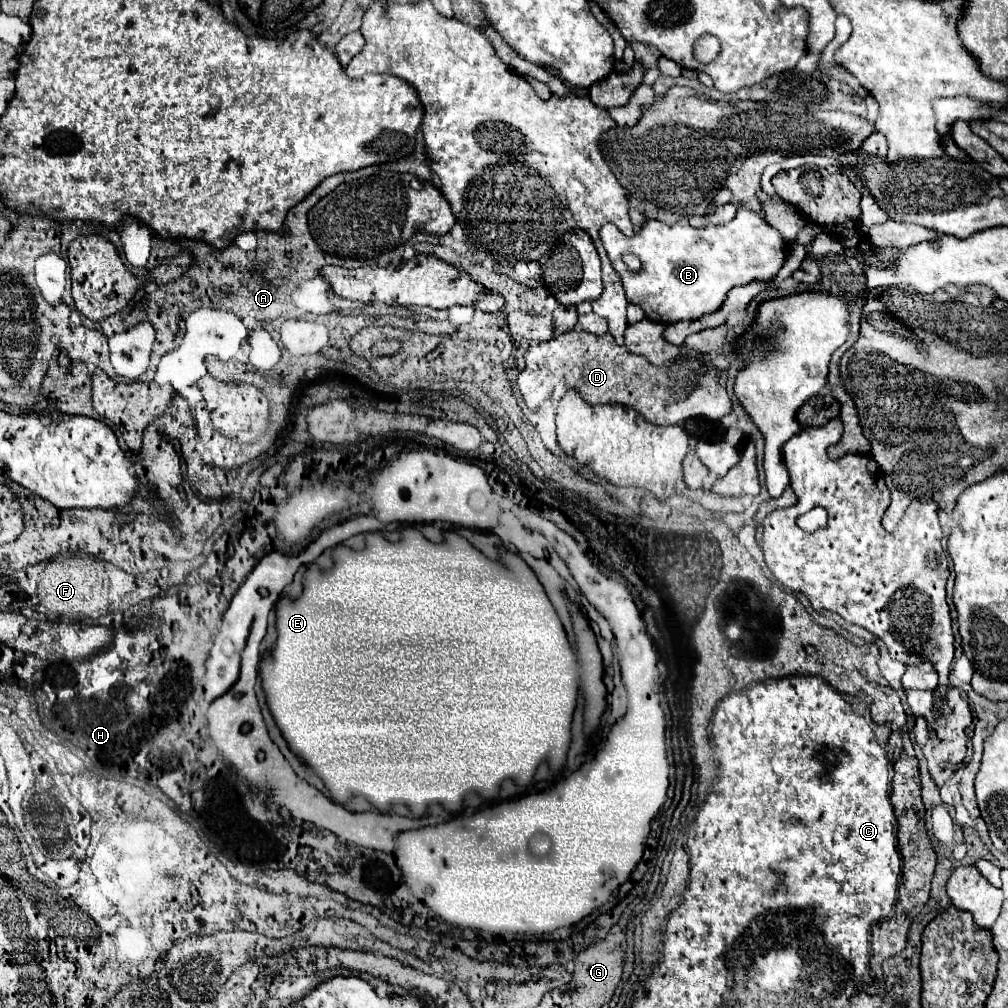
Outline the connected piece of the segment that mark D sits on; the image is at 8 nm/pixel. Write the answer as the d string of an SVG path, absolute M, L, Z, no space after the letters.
M563 332L553 336L547 342L541 340L533 340L525 360L527 360L527 368L517 376L517 388L525 398L525 404L531 410L537 410L553 392L555 384L559 384L561 380L567 382L567 388L575 388L581 392L581 396L589 402L589 404L613 404L613 402L621 402L627 406L633 406L639 414L643 414L649 422L661 424L661 426L669 426L669 424L683 424L689 418L695 416L705 416L709 420L719 420L725 414L731 412L731 398L727 396L725 384L719 378L719 370L707 362L701 354L697 356L689 356L689 348L681 346L683 358L679 356L679 360L673 360L671 364L663 366L663 368L655 368L655 364L651 364L645 356L635 356L631 352L627 352L625 346L615 344L615 338L605 332L601 336L591 334L591 332Z

